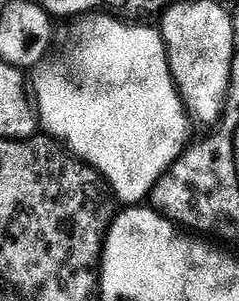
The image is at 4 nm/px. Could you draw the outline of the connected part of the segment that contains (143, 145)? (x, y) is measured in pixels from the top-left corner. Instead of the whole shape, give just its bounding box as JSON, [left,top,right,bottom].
[32,19,191,203]

